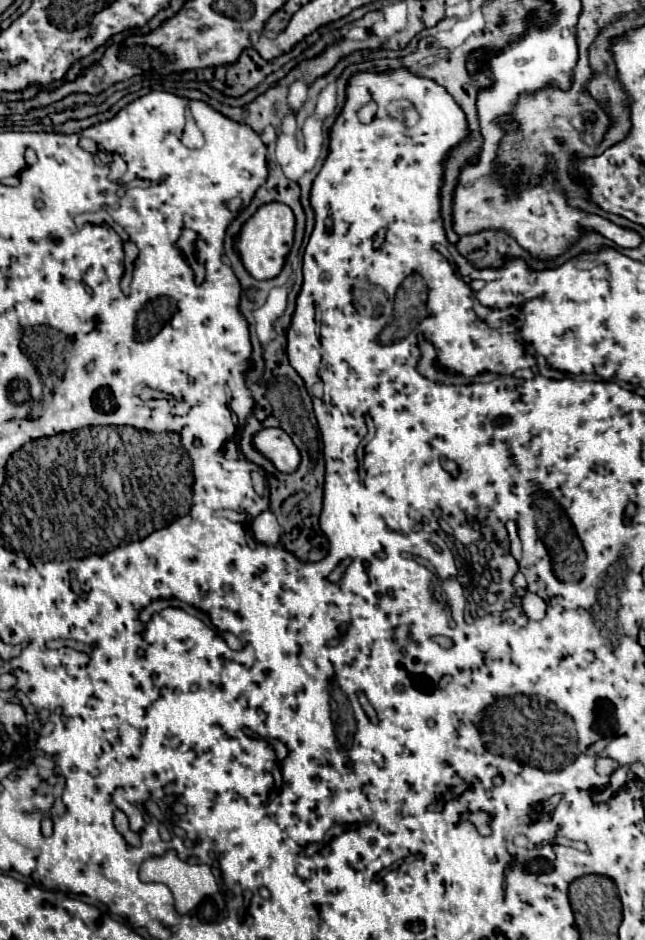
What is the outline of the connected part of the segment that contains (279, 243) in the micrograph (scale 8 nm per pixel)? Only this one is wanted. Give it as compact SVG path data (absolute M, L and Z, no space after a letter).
M271 202L267 206L261 206L241 228L241 234L237 236L235 248L241 254L241 260L247 268L247 272L257 280L269 280L275 278L285 264L285 258L293 246L295 236L295 214L289 206L283 206L281 202Z

